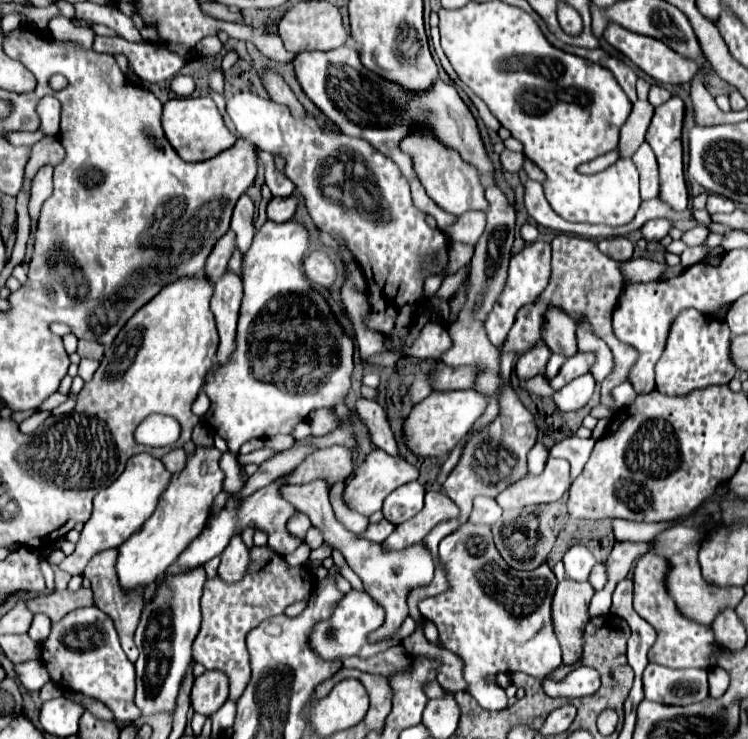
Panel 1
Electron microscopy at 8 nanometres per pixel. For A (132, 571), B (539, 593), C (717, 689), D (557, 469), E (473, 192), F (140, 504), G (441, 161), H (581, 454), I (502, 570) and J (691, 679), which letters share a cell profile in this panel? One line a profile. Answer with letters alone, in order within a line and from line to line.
A
B I
C
D
E G
F
H
J

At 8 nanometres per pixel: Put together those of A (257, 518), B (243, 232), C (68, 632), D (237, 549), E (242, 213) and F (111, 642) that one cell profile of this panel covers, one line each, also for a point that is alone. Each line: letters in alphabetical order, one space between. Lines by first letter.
A
B E
C F
D

